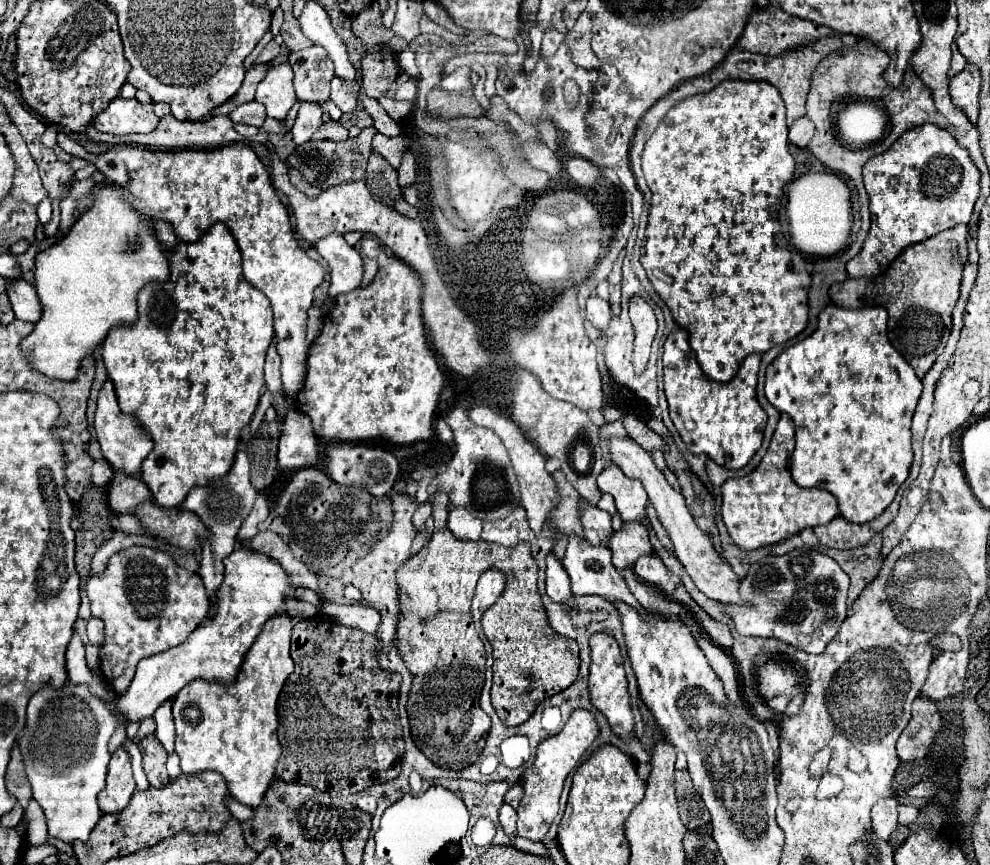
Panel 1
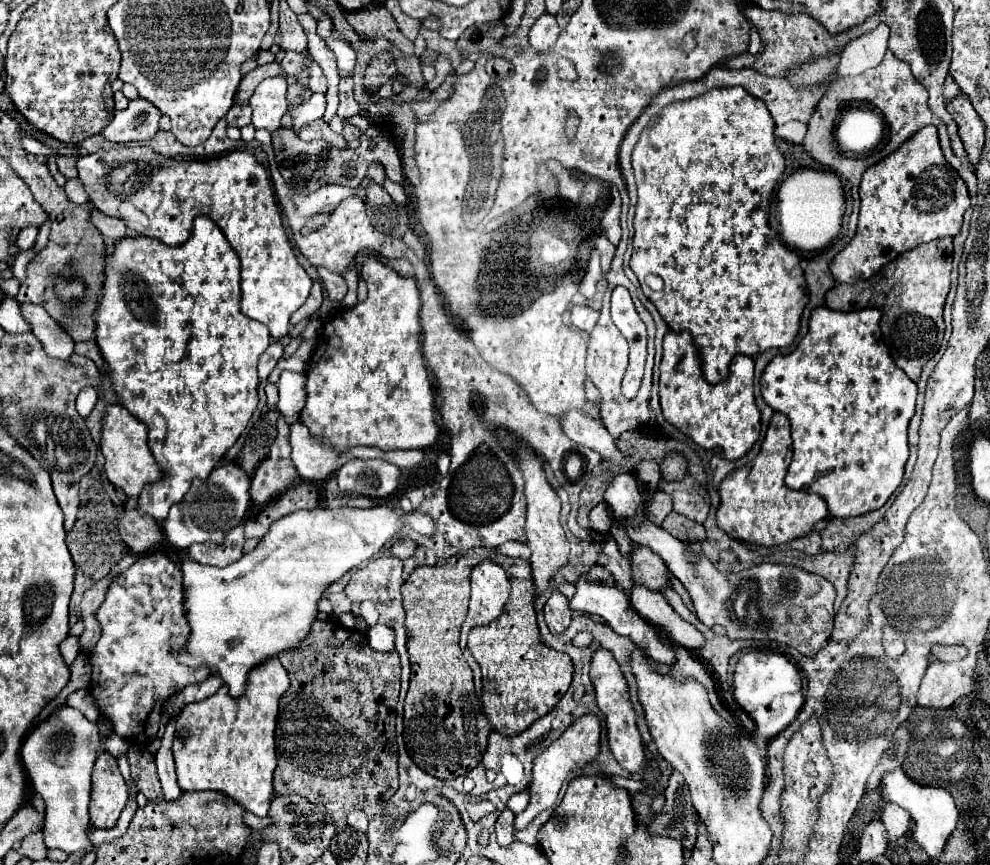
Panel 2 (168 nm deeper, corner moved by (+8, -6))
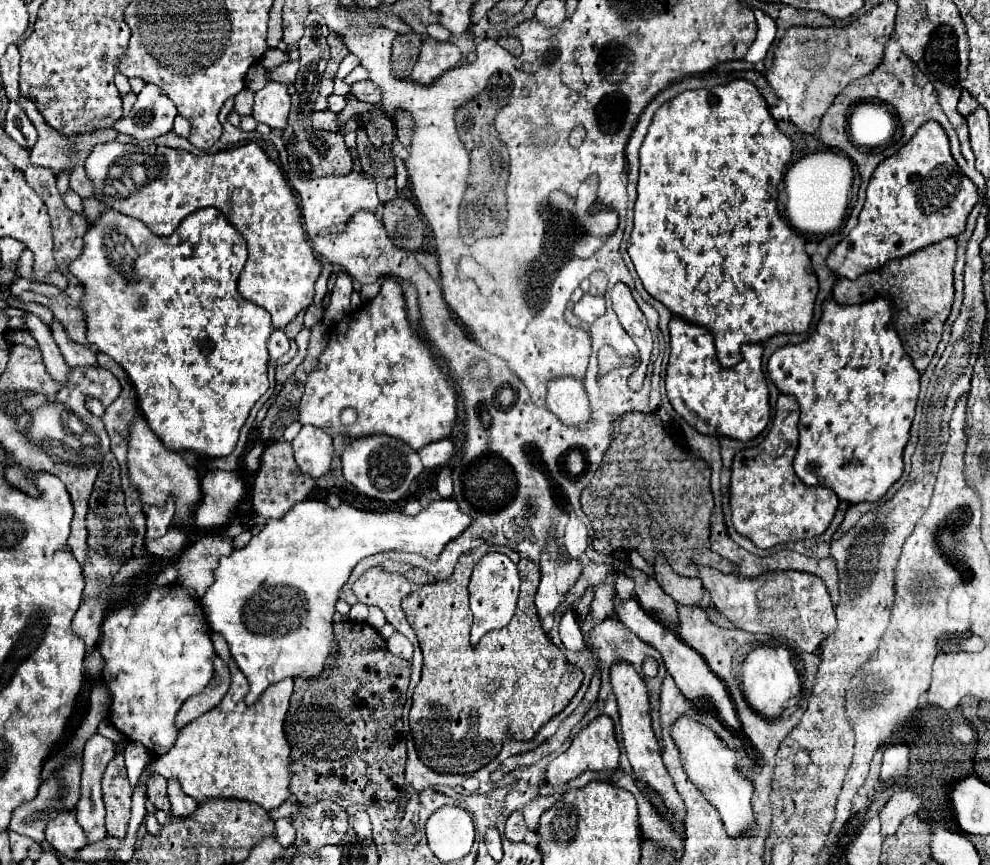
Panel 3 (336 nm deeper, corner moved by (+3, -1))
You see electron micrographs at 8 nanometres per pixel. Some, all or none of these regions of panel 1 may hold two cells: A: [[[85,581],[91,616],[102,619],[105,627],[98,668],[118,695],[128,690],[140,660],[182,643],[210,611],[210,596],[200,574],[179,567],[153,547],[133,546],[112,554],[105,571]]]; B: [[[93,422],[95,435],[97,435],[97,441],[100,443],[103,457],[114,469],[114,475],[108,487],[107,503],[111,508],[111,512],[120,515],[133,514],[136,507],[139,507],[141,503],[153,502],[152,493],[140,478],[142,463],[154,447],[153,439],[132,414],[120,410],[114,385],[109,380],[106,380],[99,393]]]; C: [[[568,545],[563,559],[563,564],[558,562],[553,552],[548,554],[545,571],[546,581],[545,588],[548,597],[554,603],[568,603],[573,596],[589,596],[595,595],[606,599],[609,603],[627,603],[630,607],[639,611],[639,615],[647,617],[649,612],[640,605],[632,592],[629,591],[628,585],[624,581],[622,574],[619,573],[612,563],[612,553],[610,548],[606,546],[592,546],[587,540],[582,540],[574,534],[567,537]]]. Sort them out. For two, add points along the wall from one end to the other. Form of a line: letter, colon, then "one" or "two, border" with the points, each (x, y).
A: one
B: two, border (114, 470), (121, 469), (127, 474), (139, 477)
C: two, border (563, 564), (563, 569), (568, 575), (573, 595)

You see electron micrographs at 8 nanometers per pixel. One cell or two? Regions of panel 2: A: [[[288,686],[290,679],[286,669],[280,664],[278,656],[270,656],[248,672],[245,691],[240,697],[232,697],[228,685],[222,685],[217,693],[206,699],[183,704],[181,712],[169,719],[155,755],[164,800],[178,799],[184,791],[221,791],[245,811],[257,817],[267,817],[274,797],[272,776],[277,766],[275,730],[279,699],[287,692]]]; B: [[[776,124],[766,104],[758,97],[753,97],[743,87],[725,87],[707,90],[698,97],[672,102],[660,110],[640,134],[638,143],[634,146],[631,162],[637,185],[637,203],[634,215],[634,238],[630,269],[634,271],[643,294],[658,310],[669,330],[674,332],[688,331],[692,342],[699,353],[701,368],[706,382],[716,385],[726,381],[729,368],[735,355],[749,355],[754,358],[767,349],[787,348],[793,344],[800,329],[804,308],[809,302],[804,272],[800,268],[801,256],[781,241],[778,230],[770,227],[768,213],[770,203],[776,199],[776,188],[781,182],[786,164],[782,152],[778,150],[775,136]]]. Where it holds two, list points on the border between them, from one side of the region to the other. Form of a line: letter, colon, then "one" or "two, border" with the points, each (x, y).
A: two, border (175, 718), (171, 751), (177, 785), (182, 791)
B: one

